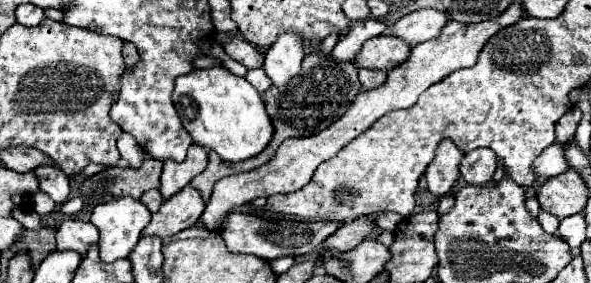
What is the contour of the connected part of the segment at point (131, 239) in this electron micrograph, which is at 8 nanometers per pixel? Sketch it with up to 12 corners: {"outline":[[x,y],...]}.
{"outline":[[133,197],[93,209],[101,259],[125,259],[151,211]]}

